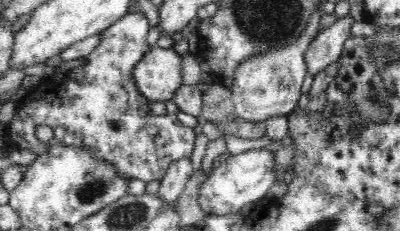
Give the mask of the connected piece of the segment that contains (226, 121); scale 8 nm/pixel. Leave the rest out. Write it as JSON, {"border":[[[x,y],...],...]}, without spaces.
{"border":[[[214,83],[203,92],[202,112],[205,120],[220,126],[224,136],[237,138],[259,138],[266,134],[266,124],[263,122],[249,122],[236,116],[232,91],[226,86]]]}

